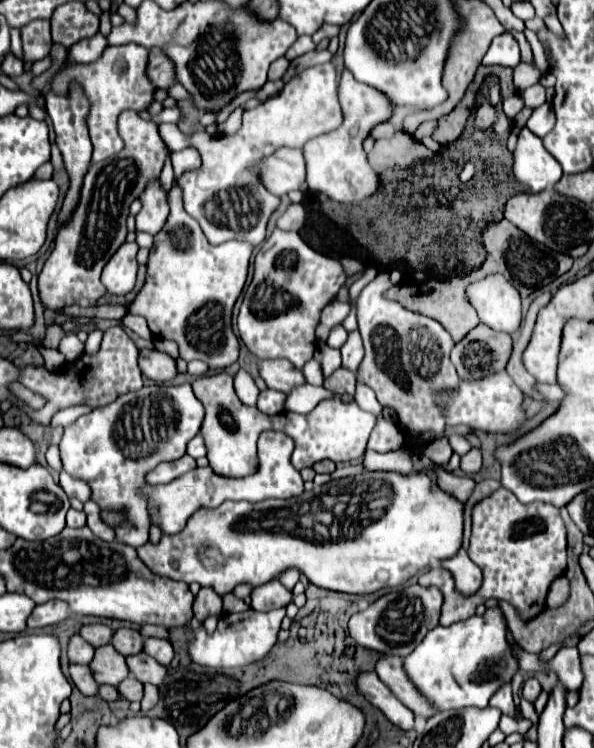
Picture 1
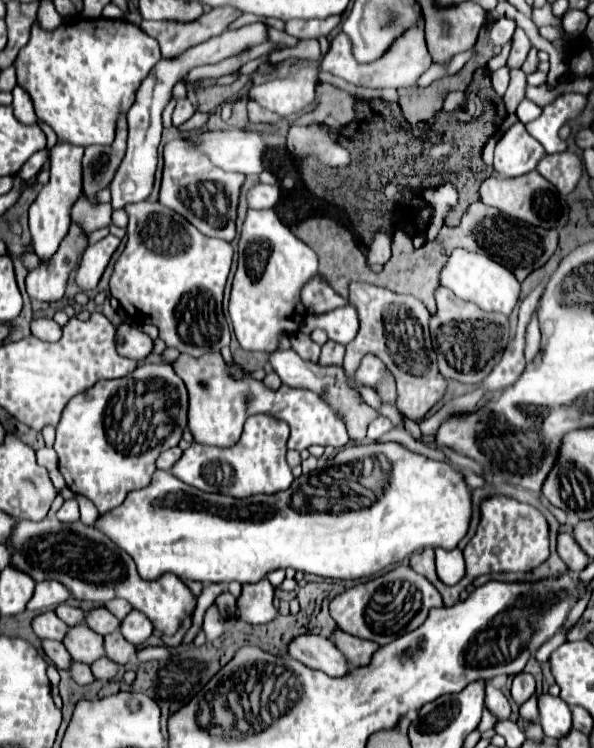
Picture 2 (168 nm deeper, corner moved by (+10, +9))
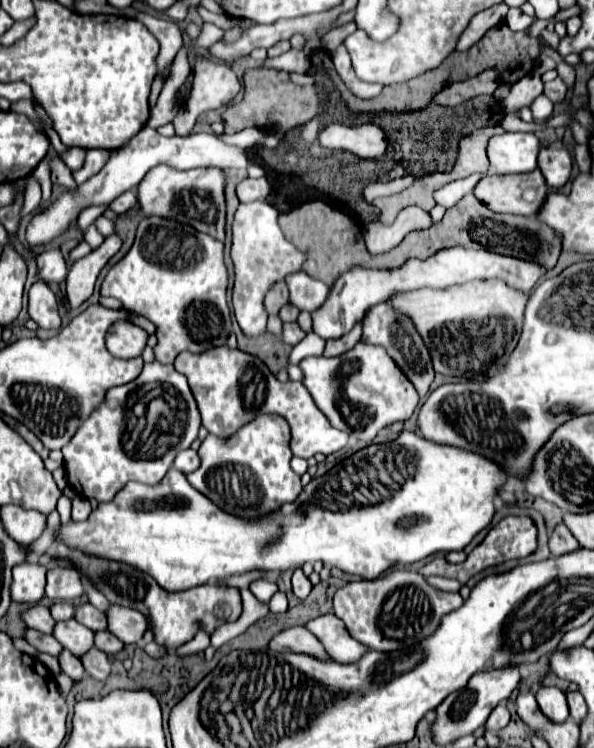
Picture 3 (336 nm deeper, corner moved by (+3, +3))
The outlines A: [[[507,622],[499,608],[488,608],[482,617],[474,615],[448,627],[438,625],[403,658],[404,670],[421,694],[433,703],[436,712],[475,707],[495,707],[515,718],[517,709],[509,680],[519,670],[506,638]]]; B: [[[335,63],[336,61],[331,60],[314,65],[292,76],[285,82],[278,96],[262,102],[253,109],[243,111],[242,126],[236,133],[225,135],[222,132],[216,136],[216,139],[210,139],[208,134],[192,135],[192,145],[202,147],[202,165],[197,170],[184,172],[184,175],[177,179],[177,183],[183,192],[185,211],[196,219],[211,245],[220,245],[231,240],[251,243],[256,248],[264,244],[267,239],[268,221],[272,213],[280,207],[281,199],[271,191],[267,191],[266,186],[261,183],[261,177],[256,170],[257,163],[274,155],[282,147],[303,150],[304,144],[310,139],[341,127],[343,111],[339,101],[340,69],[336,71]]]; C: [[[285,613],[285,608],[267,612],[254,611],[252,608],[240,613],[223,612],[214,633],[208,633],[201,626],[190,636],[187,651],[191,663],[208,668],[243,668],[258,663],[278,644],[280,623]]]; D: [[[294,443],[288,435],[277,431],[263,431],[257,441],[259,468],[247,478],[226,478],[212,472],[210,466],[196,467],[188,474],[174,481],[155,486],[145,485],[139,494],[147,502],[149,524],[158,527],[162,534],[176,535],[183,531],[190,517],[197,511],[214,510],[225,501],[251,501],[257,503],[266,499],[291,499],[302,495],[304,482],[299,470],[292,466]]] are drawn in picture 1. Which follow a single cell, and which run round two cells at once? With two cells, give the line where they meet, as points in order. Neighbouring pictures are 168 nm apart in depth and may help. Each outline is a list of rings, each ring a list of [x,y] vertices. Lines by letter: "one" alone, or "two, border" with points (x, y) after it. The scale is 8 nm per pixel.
A: two, border (508, 681), (491, 695), (488, 701), (489, 705)
B: one
C: one
D: one

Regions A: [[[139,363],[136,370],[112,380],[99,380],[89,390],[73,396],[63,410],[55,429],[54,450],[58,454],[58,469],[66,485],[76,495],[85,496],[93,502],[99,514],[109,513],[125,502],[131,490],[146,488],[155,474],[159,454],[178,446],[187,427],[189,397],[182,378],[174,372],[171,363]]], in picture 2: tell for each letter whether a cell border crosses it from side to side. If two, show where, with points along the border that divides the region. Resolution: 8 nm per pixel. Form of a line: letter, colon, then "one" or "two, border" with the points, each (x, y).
A: one

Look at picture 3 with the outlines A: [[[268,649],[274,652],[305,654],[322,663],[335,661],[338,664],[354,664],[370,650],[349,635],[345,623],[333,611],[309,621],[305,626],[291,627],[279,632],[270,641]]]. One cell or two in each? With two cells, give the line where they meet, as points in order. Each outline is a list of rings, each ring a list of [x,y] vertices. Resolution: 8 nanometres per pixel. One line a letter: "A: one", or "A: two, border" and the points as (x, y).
A: two, border (304, 626), (317, 638), (332, 660)

